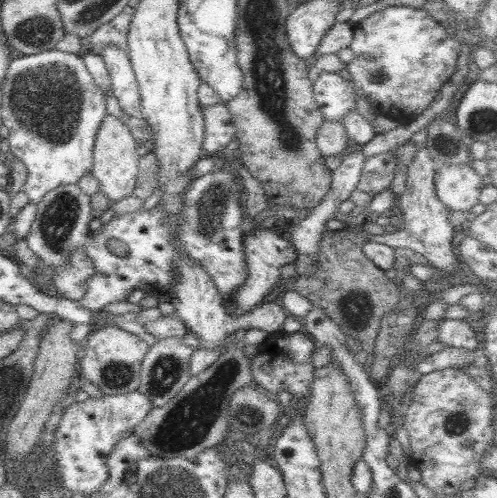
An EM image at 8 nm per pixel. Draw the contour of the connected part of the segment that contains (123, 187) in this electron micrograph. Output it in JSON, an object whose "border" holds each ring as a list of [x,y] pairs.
{"border":[[[107,112],[96,133],[91,174],[96,178],[99,190],[112,202],[118,202],[132,195],[137,184],[139,158],[136,151],[137,143],[130,129],[119,118]]]}

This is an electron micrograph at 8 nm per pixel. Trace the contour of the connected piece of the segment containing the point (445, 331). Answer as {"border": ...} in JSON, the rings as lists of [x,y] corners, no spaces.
{"border":[[[444,318],[438,320],[437,335],[439,342],[446,346],[456,346],[478,352],[480,336],[470,327],[469,320],[463,318]]]}

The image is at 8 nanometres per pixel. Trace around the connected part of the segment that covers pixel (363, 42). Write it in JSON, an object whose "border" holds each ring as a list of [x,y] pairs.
{"border":[[[392,5],[373,12],[353,25],[353,40],[349,48],[355,57],[346,64],[353,82],[349,83],[338,73],[321,71],[313,84],[318,108],[326,121],[341,121],[348,111],[355,109],[355,98],[364,97],[370,104],[372,102],[370,99],[374,104],[377,103],[373,107],[374,111],[386,114],[389,118],[400,122],[400,125],[410,125],[412,118],[417,117],[436,98],[440,87],[454,74],[459,52],[464,47],[460,42],[461,38],[454,35],[453,31],[445,30],[424,9],[408,5]]]}

